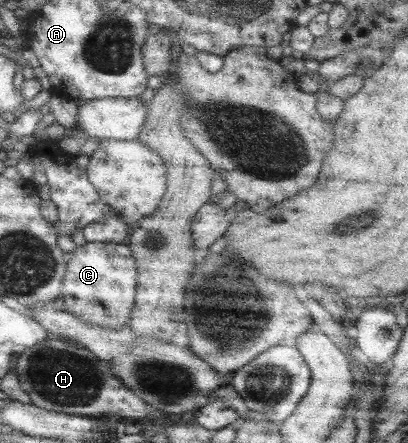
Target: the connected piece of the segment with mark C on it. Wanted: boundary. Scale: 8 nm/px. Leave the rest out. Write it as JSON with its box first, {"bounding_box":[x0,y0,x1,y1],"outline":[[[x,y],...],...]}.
{"bounding_box":[62,242,136,330],"outline":[[[89,242],[78,246],[66,263],[62,278],[62,310],[80,318],[92,326],[103,326],[117,330],[130,321],[130,314],[135,304],[136,260],[127,243]]]}

